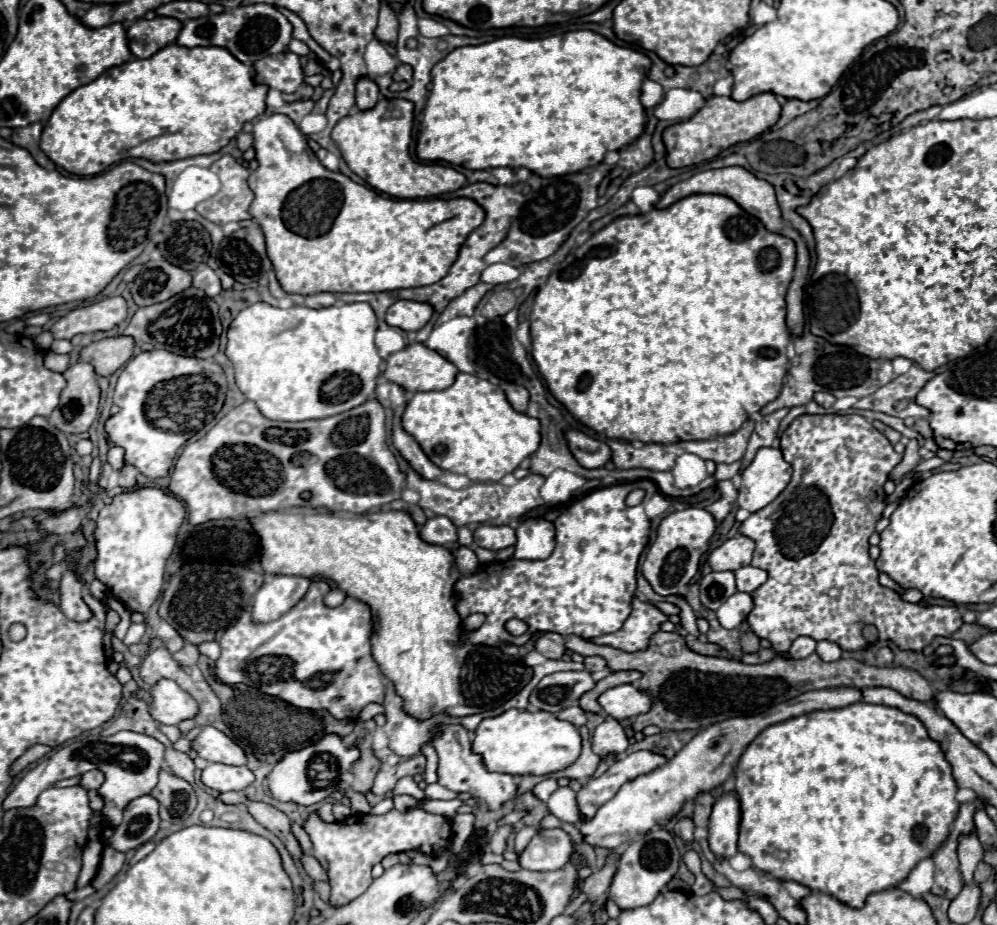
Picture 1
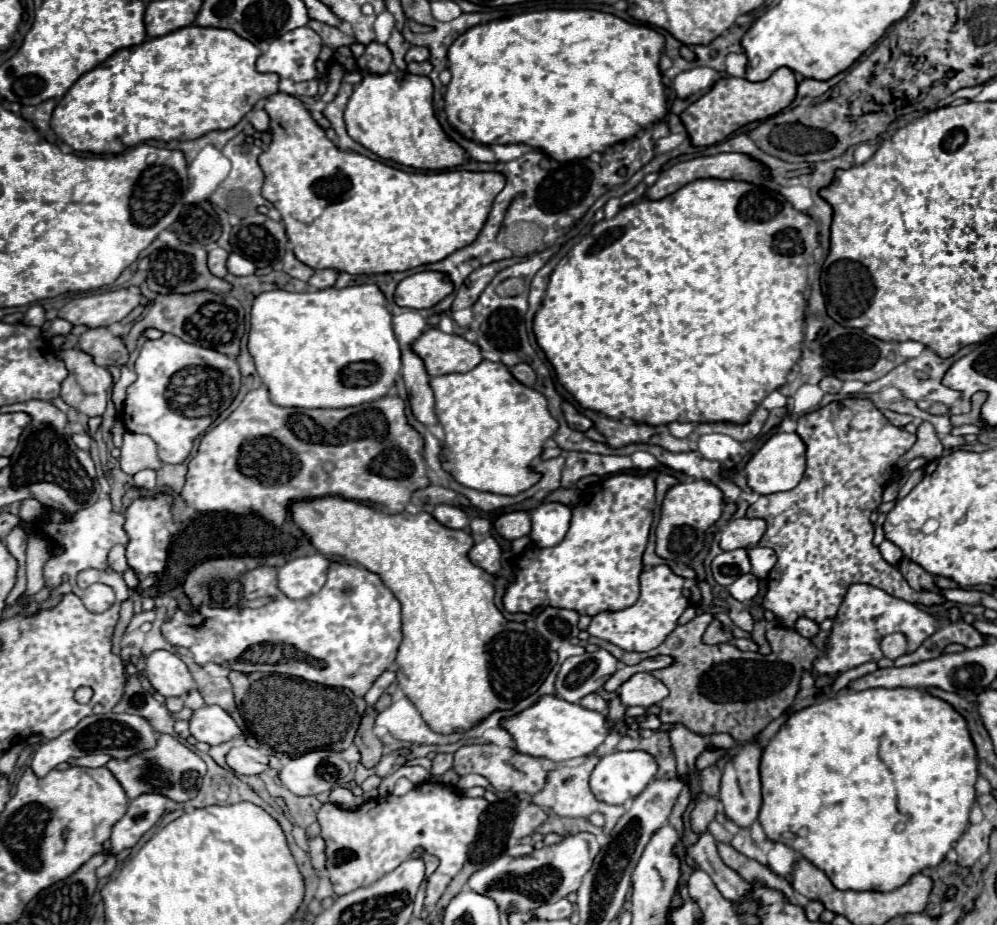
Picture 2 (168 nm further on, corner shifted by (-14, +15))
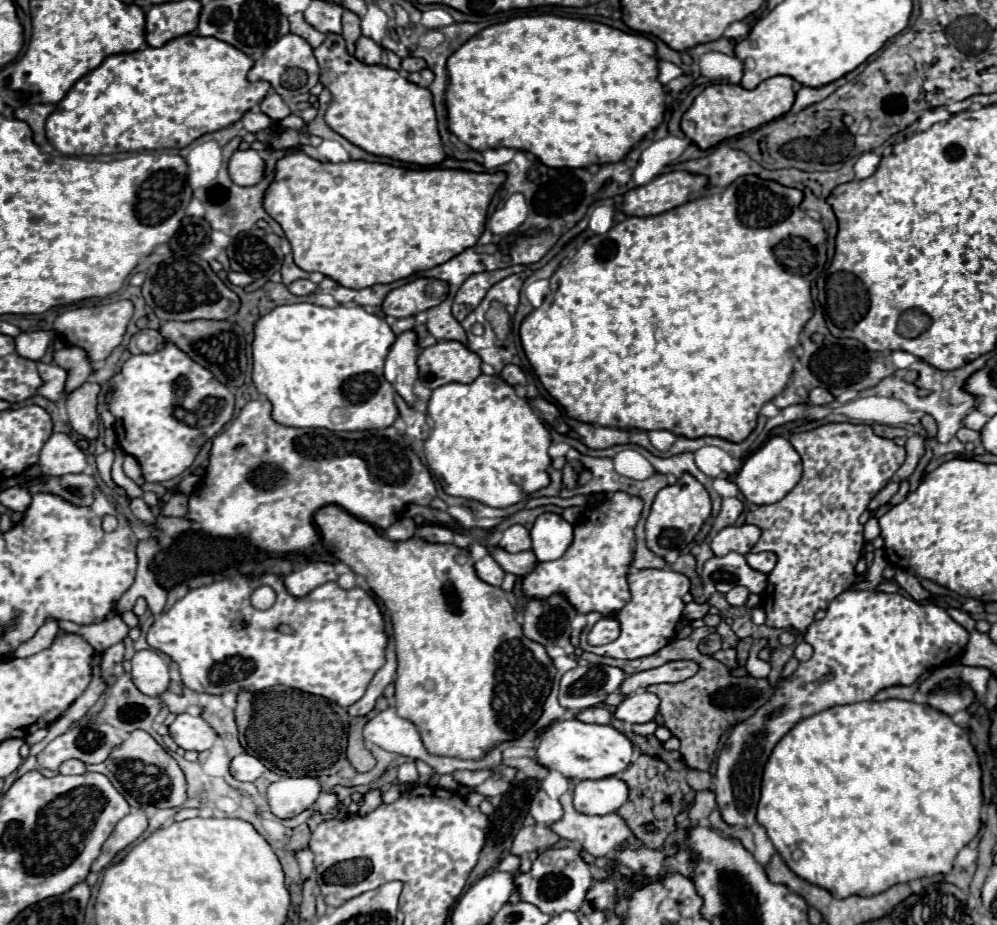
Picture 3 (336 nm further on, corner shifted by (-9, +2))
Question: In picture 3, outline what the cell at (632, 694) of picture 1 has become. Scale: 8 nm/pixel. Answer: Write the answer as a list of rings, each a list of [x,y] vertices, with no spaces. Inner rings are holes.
[[[649,691],[627,695],[623,703],[617,707],[615,717],[627,723],[647,723],[653,721],[653,717],[657,715],[657,707],[659,707],[659,697]]]

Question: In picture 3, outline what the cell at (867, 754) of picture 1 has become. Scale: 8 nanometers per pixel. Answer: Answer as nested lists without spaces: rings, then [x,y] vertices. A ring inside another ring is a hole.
[[[885,699],[885,701],[861,701],[851,705],[835,705],[821,713],[815,713],[807,719],[801,719],[773,749],[761,785],[761,801],[757,807],[757,821],[767,829],[767,835],[777,849],[777,853],[785,859],[789,869],[797,873],[801,879],[819,885],[833,893],[833,897],[843,899],[849,895],[871,897],[877,895],[897,883],[907,883],[925,875],[945,875],[951,873],[955,855],[977,835],[981,827],[981,763],[969,741],[969,733],[953,723],[953,719],[939,709],[929,705],[919,705],[915,701],[901,699]]]

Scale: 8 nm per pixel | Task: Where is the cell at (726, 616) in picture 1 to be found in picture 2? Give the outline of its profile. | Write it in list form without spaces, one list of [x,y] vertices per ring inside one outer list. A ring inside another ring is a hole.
[[[744,574],[728,588],[728,592],[738,602],[750,602],[758,594],[758,578],[754,574]]]

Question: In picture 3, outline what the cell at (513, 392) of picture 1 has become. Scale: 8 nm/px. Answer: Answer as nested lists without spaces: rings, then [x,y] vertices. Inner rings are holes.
[[[505,365],[505,369],[501,371],[501,377],[509,383],[509,385],[525,385],[525,375],[517,365]]]

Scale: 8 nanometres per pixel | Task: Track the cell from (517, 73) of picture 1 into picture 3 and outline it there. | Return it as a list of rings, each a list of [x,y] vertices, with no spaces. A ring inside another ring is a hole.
[[[525,15],[525,17],[515,17],[505,23],[491,25],[483,29],[479,35],[471,37],[461,49],[457,49],[449,61],[449,87],[445,93],[445,103],[447,103],[447,115],[449,115],[449,129],[455,133],[465,145],[469,145],[475,151],[485,151],[485,149],[495,149],[495,147],[509,147],[509,149],[519,149],[519,151],[529,151],[533,153],[543,165],[549,167],[589,167],[593,163],[617,163],[621,161],[635,143],[639,143],[649,131],[653,131],[661,121],[663,121],[663,111],[665,111],[665,89],[657,81],[659,69],[657,69],[657,51],[655,43],[645,37],[645,35],[633,35],[633,33],[623,33],[619,29],[613,29],[609,25],[597,23],[597,21],[585,21],[585,19],[571,19],[571,17],[559,17],[559,15]]]

